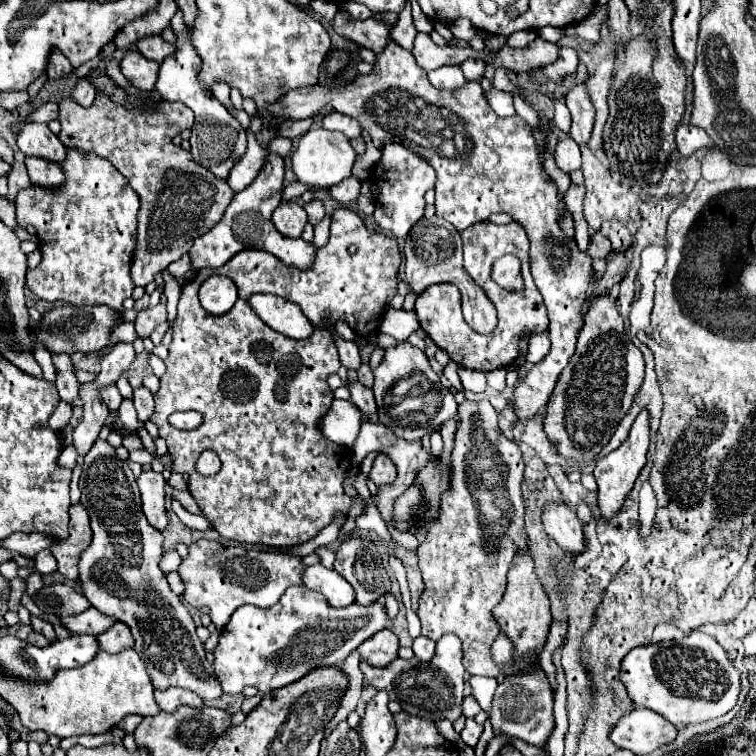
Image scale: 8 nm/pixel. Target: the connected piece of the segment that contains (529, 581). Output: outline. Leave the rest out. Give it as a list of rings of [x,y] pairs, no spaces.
[[[529,549],[525,553],[517,553],[517,557],[513,559],[513,569],[509,569],[509,585],[505,591],[505,597],[501,599],[501,603],[493,609],[493,615],[497,619],[497,623],[501,625],[501,631],[513,641],[515,645],[515,665],[505,669],[505,675],[511,675],[517,671],[517,665],[523,667],[521,657],[529,651],[539,653],[545,645],[547,633],[549,633],[549,625],[551,625],[551,611],[549,611],[549,597],[539,581],[539,577],[535,575],[535,563],[533,557],[529,553]]]

